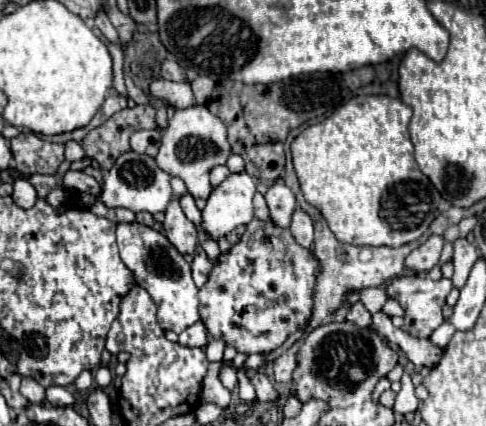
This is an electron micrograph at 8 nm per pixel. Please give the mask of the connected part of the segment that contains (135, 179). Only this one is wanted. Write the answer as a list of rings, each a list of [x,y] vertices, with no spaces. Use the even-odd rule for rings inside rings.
[[[125,152],[117,158],[113,168],[105,176],[105,186],[103,186],[103,204],[107,208],[127,208],[133,212],[163,212],[167,204],[173,198],[173,190],[169,184],[169,174],[163,172],[155,158],[137,154],[137,152]]]

